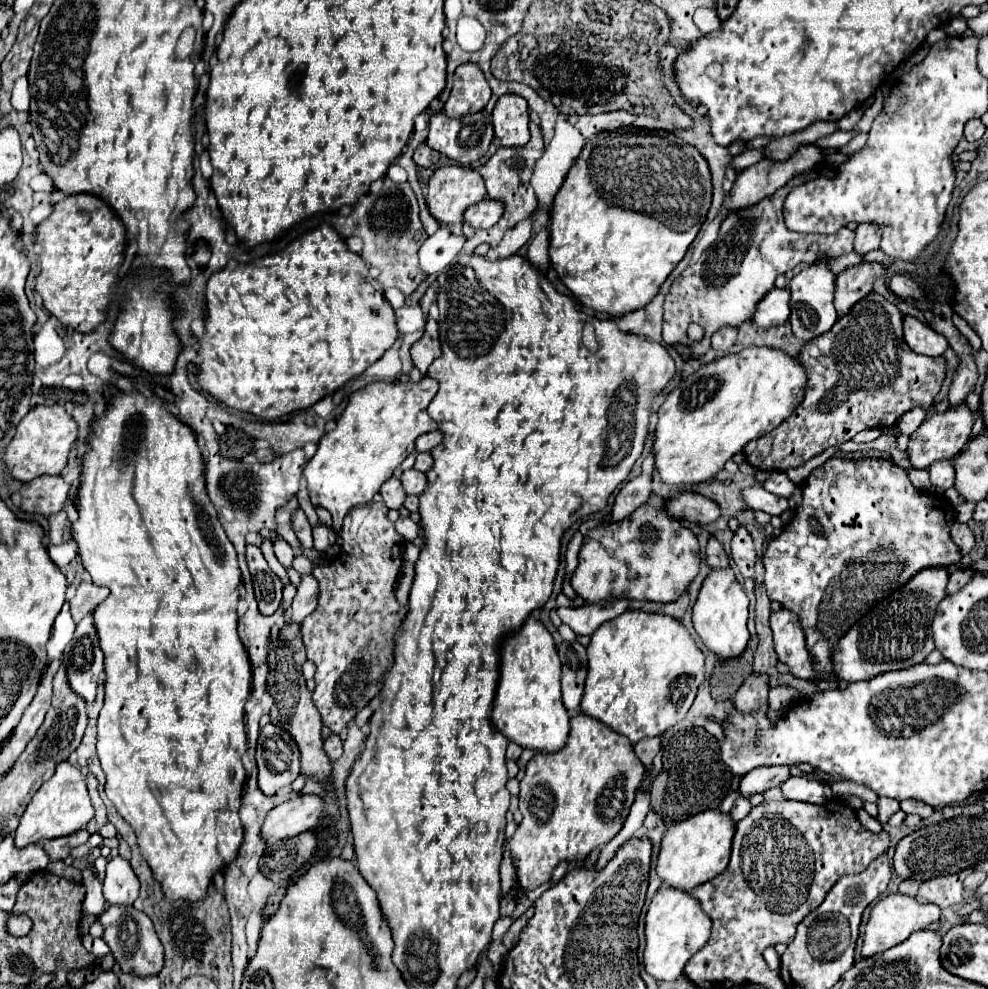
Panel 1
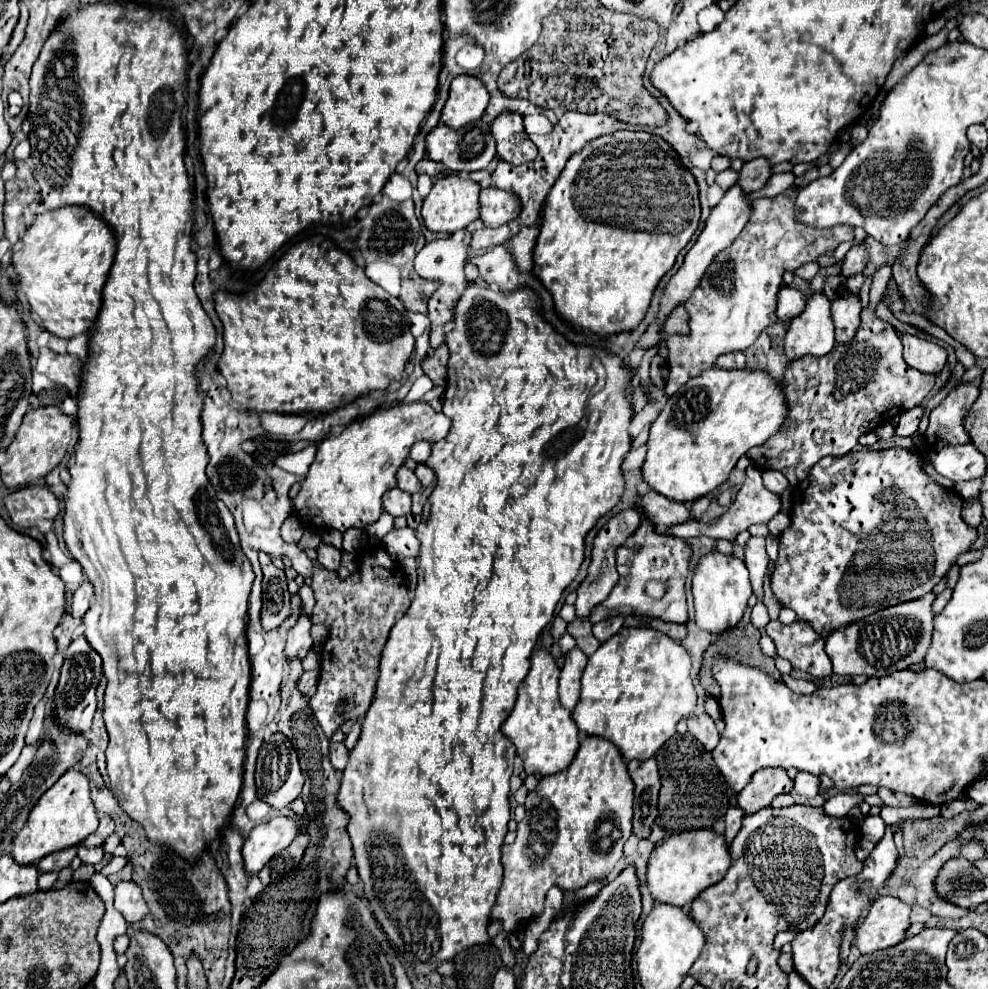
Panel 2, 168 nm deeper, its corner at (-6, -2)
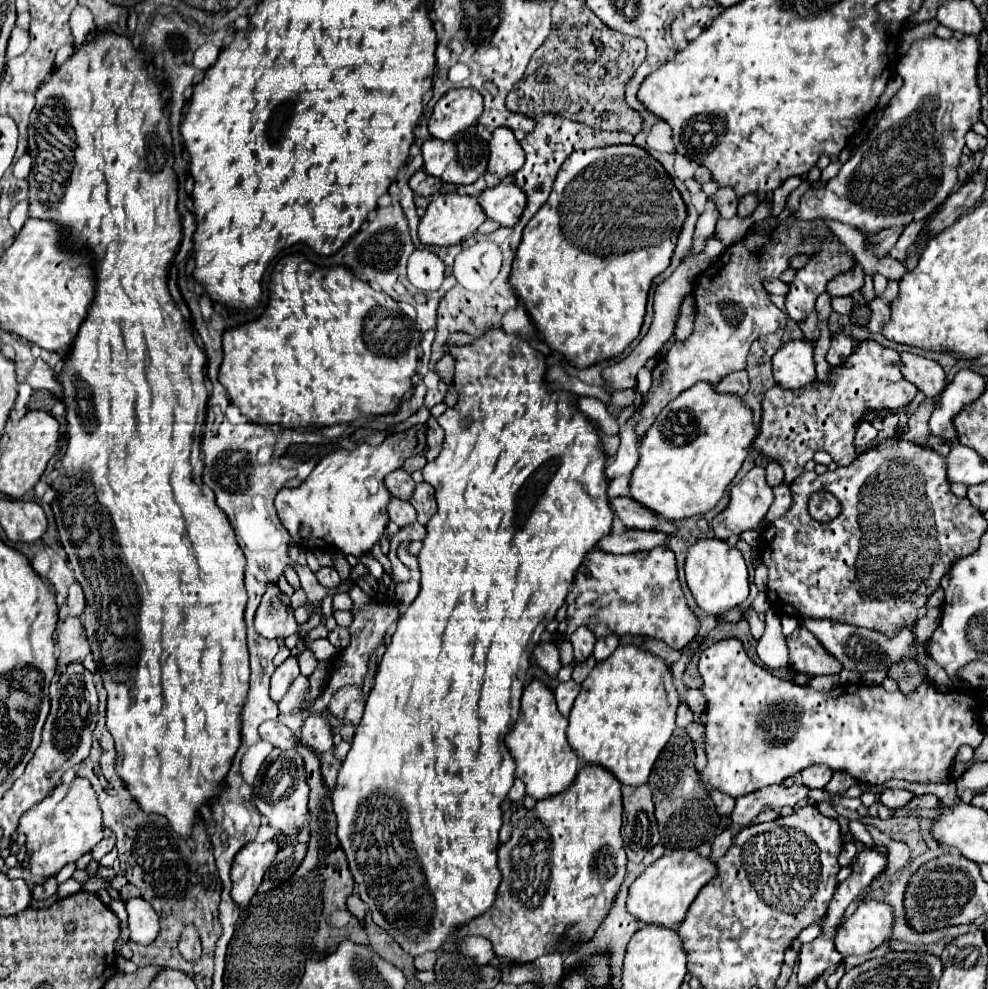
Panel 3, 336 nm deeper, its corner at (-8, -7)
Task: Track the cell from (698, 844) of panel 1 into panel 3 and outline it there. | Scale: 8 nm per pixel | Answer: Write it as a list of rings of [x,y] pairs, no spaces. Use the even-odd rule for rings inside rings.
[[[673,850],[663,854],[659,860],[655,860],[651,866],[645,868],[645,872],[631,884],[629,888],[629,900],[627,910],[637,916],[641,922],[647,924],[661,924],[669,928],[677,928],[691,902],[699,894],[699,890],[711,882],[717,874],[717,866],[711,858],[701,856],[697,850]]]

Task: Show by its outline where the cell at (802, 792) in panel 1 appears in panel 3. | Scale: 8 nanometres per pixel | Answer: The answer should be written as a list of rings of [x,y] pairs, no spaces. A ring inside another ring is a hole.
[[[809,766],[807,770],[801,772],[801,780],[809,790],[823,788],[831,780],[831,776],[833,772],[827,766]]]

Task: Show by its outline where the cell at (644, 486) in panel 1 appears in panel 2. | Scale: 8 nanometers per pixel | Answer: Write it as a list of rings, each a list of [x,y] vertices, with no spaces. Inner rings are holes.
[[[633,507],[627,511],[617,513],[613,519],[609,519],[607,525],[603,525],[603,529],[597,533],[595,537],[595,545],[593,545],[593,557],[591,557],[591,567],[589,567],[589,575],[583,579],[583,583],[577,589],[577,601],[575,601],[575,615],[579,619],[587,619],[589,613],[593,611],[593,607],[599,605],[599,601],[605,601],[611,593],[611,589],[615,587],[619,575],[615,569],[615,549],[625,543],[625,539],[629,535],[635,533],[635,529],[641,523],[641,513]]]

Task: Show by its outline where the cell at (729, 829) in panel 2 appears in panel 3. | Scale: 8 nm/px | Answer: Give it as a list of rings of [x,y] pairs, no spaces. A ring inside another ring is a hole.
[[[727,828],[727,830],[723,830],[719,836],[715,836],[711,858],[713,858],[713,860],[719,860],[719,858],[731,848],[731,844],[733,844],[733,832]]]

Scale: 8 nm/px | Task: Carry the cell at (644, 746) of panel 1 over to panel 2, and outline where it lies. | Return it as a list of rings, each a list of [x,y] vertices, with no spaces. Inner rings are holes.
[[[655,757],[647,761],[629,761],[629,777],[635,783],[635,809],[633,809],[633,835],[647,839],[657,819],[657,793],[661,787]]]

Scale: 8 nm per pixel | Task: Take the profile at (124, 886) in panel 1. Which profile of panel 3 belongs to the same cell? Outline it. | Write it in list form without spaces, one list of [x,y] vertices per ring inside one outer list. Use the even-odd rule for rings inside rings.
[[[143,898],[127,900],[127,914],[129,914],[129,932],[131,940],[137,944],[149,944],[157,938],[159,932],[159,916],[151,908],[149,902]]]

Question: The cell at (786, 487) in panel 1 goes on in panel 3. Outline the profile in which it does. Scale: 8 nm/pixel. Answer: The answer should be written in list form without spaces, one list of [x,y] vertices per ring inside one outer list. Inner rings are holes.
[[[769,462],[765,470],[767,470],[767,484],[771,488],[775,488],[775,486],[779,486],[783,482],[783,468],[777,462]]]

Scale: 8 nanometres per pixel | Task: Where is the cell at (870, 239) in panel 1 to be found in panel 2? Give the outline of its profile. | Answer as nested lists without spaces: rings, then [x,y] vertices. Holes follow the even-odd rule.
[[[853,245],[849,249],[849,253],[845,255],[845,261],[841,265],[841,275],[849,279],[849,277],[861,273],[865,269],[865,265],[867,265],[867,251],[865,251],[865,247],[863,245]]]

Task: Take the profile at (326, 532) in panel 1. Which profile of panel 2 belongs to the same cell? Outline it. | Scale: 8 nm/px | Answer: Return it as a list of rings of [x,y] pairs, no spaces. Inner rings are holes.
[[[319,545],[317,547],[317,553],[319,553],[317,561],[321,563],[321,567],[325,567],[329,571],[337,571],[339,569],[341,553],[335,547],[331,547],[331,545]]]

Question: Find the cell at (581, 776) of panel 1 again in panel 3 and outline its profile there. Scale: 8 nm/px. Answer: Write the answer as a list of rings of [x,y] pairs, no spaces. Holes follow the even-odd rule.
[[[585,764],[567,790],[539,800],[531,814],[525,814],[513,828],[511,840],[499,846],[499,870],[503,880],[497,890],[497,900],[491,910],[463,926],[459,934],[491,940],[495,954],[507,956],[515,964],[533,962],[539,956],[553,952],[559,936],[573,938],[575,942],[591,938],[595,928],[607,916],[625,878],[627,854],[621,838],[621,826],[621,782],[603,766]]]

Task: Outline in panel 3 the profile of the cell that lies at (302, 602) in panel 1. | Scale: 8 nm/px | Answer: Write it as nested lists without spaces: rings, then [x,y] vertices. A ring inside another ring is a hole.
[[[291,656],[287,658],[281,666],[277,666],[275,674],[271,676],[271,698],[273,700],[281,700],[285,696],[285,692],[289,690],[291,682],[299,676],[299,662],[297,662],[299,656]]]

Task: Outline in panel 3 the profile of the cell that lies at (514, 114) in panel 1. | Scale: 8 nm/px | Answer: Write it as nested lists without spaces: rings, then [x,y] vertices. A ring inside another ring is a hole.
[[[499,126],[493,132],[493,138],[489,140],[489,172],[495,172],[497,176],[513,176],[521,166],[525,164],[525,152],[521,144],[515,140],[513,130],[507,130],[507,126]]]

